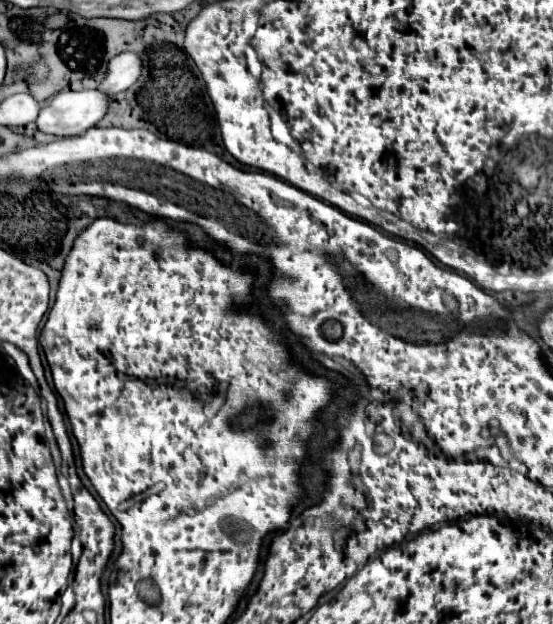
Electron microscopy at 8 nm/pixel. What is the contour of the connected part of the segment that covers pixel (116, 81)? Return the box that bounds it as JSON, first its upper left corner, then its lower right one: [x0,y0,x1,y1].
[96,52,142,96]

